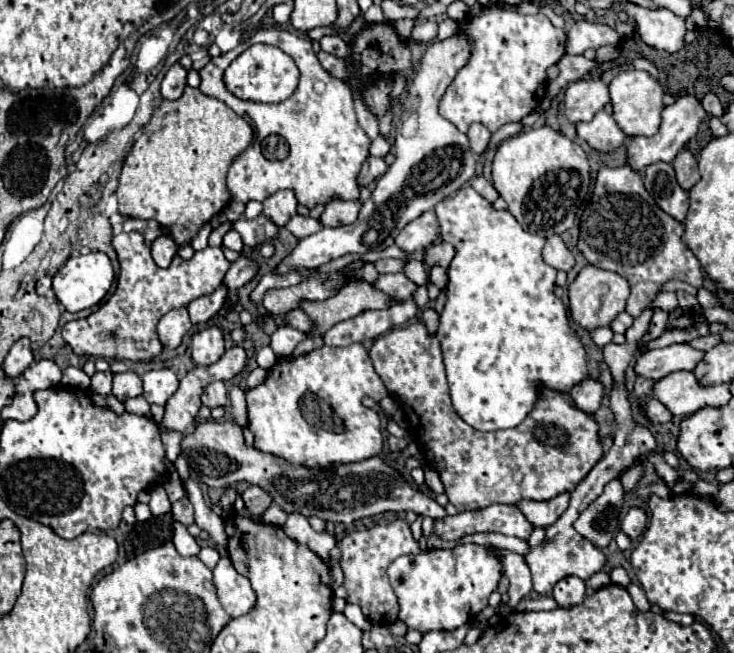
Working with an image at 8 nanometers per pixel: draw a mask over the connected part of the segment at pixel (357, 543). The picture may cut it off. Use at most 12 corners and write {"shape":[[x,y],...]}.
{"shape":[[403,519],[339,543],[347,603],[373,625],[397,621],[387,567],[419,553]]}

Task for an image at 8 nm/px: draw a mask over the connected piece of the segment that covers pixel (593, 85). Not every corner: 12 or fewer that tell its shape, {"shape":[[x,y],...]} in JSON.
{"shape":[[579,79],[565,91],[569,123],[591,121],[609,103],[601,79]]}

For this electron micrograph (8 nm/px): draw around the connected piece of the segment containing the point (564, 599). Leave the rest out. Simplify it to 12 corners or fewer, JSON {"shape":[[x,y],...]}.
{"shape":[[561,579],[553,589],[559,605],[585,599],[583,579]]}

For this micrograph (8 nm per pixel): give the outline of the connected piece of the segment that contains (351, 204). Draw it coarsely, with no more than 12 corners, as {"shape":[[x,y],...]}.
{"shape":[[331,201],[319,217],[325,227],[353,223],[363,201]]}

